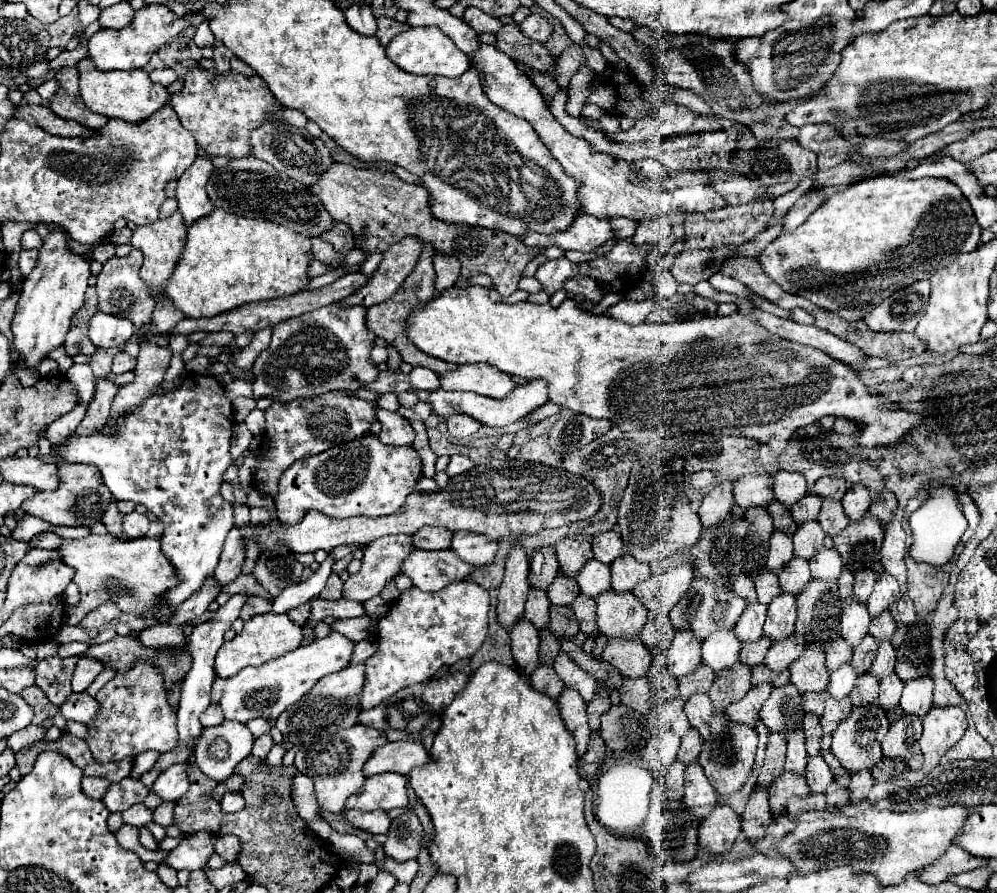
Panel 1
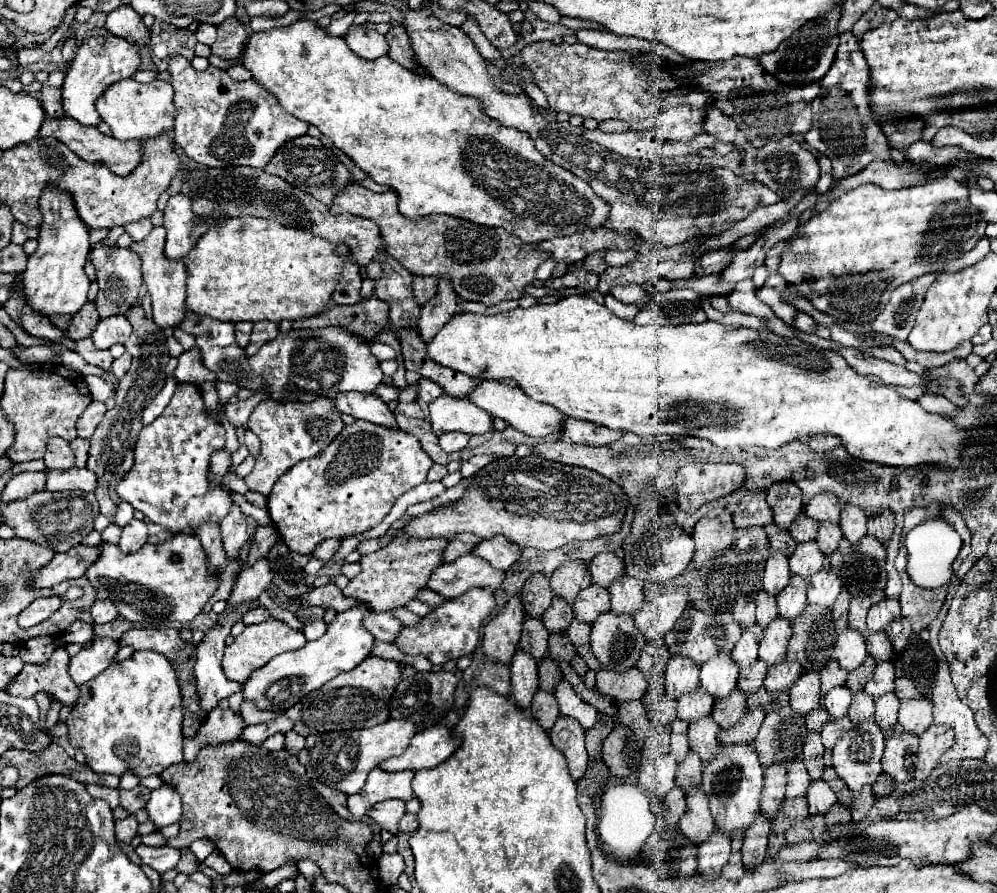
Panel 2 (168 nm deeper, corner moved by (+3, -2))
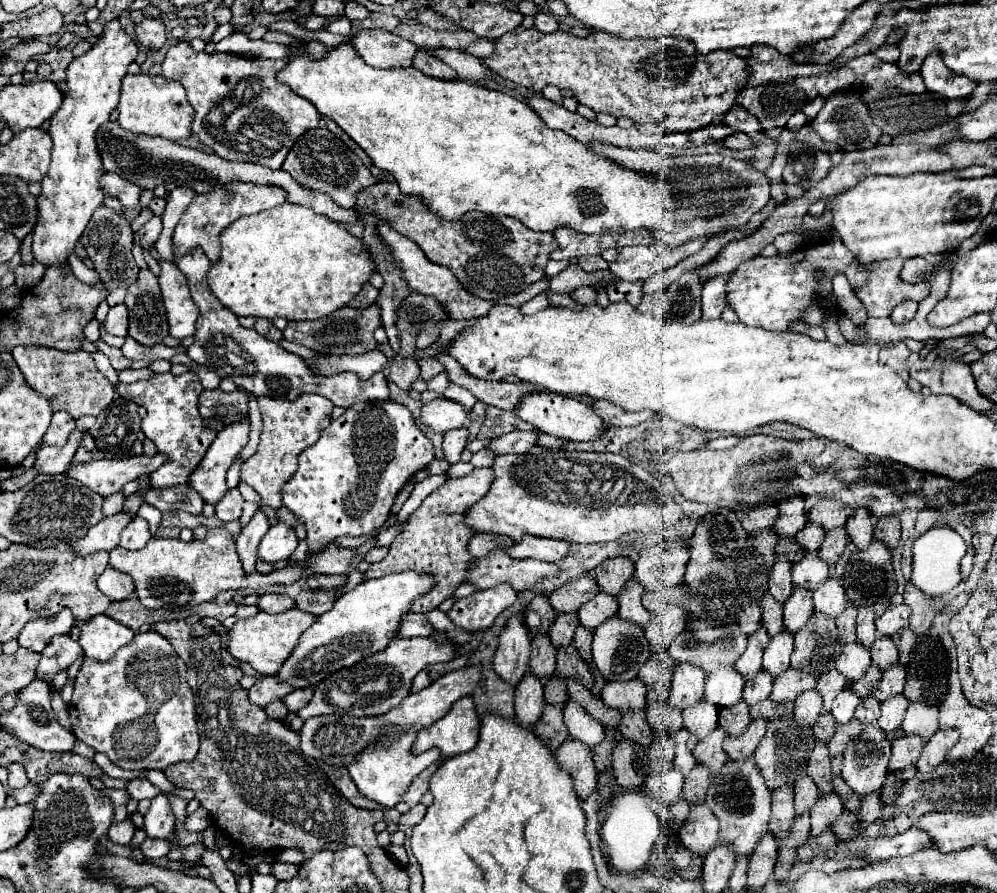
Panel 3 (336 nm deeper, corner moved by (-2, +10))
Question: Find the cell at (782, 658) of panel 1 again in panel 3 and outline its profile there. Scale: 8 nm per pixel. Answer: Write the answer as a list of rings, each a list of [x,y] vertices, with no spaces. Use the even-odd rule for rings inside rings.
[[[787,669],[781,677],[775,679],[771,699],[777,703],[787,703],[787,701],[795,701],[797,695],[811,691],[811,689],[815,689],[813,677],[805,673],[797,673],[795,669]]]

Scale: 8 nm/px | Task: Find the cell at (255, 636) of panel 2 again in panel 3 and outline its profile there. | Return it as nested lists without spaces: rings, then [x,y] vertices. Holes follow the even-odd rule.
[[[293,607],[285,613],[277,613],[277,615],[259,611],[255,617],[237,621],[235,627],[229,629],[229,653],[239,661],[247,661],[255,671],[259,671],[263,675],[275,675],[281,669],[281,665],[285,663],[285,659],[297,647],[299,637],[315,621],[317,621],[317,617],[313,613],[305,613],[297,607]]]

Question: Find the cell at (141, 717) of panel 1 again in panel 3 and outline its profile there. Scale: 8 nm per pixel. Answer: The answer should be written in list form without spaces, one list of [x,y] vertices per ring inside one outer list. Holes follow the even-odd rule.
[[[155,631],[137,633],[135,639],[121,647],[117,655],[109,661],[85,659],[77,677],[75,691],[71,697],[71,707],[77,713],[77,725],[73,733],[79,741],[87,743],[99,753],[105,753],[115,765],[123,769],[159,769],[179,761],[193,761],[199,751],[199,733],[195,719],[195,697],[187,685],[185,661],[175,653],[173,645]]]

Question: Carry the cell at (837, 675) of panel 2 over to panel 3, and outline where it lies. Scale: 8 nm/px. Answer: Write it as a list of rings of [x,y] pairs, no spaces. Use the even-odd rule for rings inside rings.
[[[833,671],[833,673],[827,673],[825,677],[821,677],[819,681],[817,681],[817,691],[821,693],[821,697],[823,697],[823,711],[825,713],[831,713],[831,703],[833,703],[833,699],[837,697],[837,693],[841,691],[841,689],[845,689],[845,685],[847,685],[847,681],[841,677],[841,673],[837,673],[837,671]]]

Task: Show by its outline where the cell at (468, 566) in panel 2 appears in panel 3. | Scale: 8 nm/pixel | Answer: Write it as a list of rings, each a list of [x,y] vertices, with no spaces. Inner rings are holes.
[[[497,551],[489,557],[477,559],[467,573],[467,581],[477,589],[489,589],[499,583],[509,583],[515,591],[527,591],[541,579],[553,579],[557,575],[559,567],[553,563],[513,559],[505,551]]]

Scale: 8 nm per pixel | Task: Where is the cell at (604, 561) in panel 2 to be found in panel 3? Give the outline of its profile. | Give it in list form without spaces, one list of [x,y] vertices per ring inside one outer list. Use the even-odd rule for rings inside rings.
[[[615,557],[601,563],[603,571],[595,571],[595,581],[603,593],[617,597],[623,585],[633,577],[635,565],[627,557]]]

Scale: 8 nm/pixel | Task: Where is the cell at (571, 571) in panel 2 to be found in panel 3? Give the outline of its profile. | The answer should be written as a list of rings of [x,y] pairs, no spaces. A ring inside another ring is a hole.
[[[585,573],[585,577],[577,581],[569,581],[569,585],[563,585],[561,591],[555,591],[549,597],[549,603],[557,613],[577,613],[597,593],[599,589],[593,575]]]

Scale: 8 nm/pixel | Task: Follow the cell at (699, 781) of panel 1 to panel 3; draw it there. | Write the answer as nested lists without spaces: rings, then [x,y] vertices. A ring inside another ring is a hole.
[[[707,805],[691,807],[691,813],[687,821],[683,823],[679,837],[681,843],[697,855],[707,855],[717,845],[717,817],[713,817],[713,811]]]

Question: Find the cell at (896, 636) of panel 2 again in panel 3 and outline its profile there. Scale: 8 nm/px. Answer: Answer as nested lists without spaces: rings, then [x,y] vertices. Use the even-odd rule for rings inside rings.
[[[903,629],[901,633],[897,633],[897,637],[891,637],[899,649],[899,663],[901,665],[907,665],[909,663],[909,655],[911,655],[911,649],[915,645],[915,635],[911,629]]]

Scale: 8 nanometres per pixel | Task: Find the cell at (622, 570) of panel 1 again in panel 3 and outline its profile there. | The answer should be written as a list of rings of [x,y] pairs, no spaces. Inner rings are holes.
[[[631,579],[625,589],[621,591],[621,595],[617,597],[619,601],[619,617],[623,621],[631,621],[639,627],[645,627],[649,623],[649,611],[641,605],[641,597],[643,591],[637,585],[637,579]]]

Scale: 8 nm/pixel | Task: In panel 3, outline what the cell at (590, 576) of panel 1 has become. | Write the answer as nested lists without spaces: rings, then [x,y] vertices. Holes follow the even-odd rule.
[[[597,593],[597,597],[593,601],[589,601],[589,605],[585,605],[585,609],[581,609],[579,613],[579,623],[589,629],[595,631],[601,623],[605,623],[607,619],[617,615],[617,599],[609,597],[607,593]]]

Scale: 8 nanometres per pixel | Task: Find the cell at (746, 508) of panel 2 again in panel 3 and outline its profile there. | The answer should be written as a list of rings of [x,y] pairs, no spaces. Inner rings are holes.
[[[769,505],[769,507],[757,507],[757,509],[751,509],[749,513],[743,515],[741,523],[743,523],[743,529],[747,533],[757,533],[757,531],[763,531],[763,529],[771,529],[777,521],[777,507],[775,505]]]

